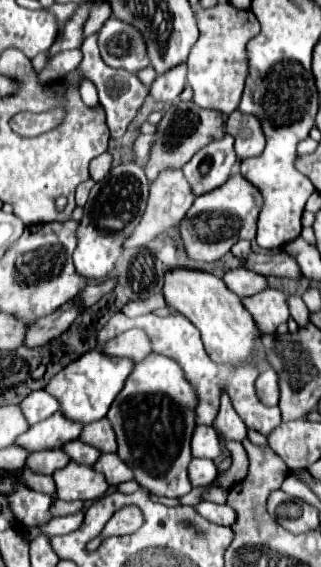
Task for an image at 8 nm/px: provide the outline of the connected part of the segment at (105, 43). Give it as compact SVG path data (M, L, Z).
M108 19L98 35L98 45L102 59L110 67L126 69L130 73L138 73L140 69L150 67L144 37L130 23Z

